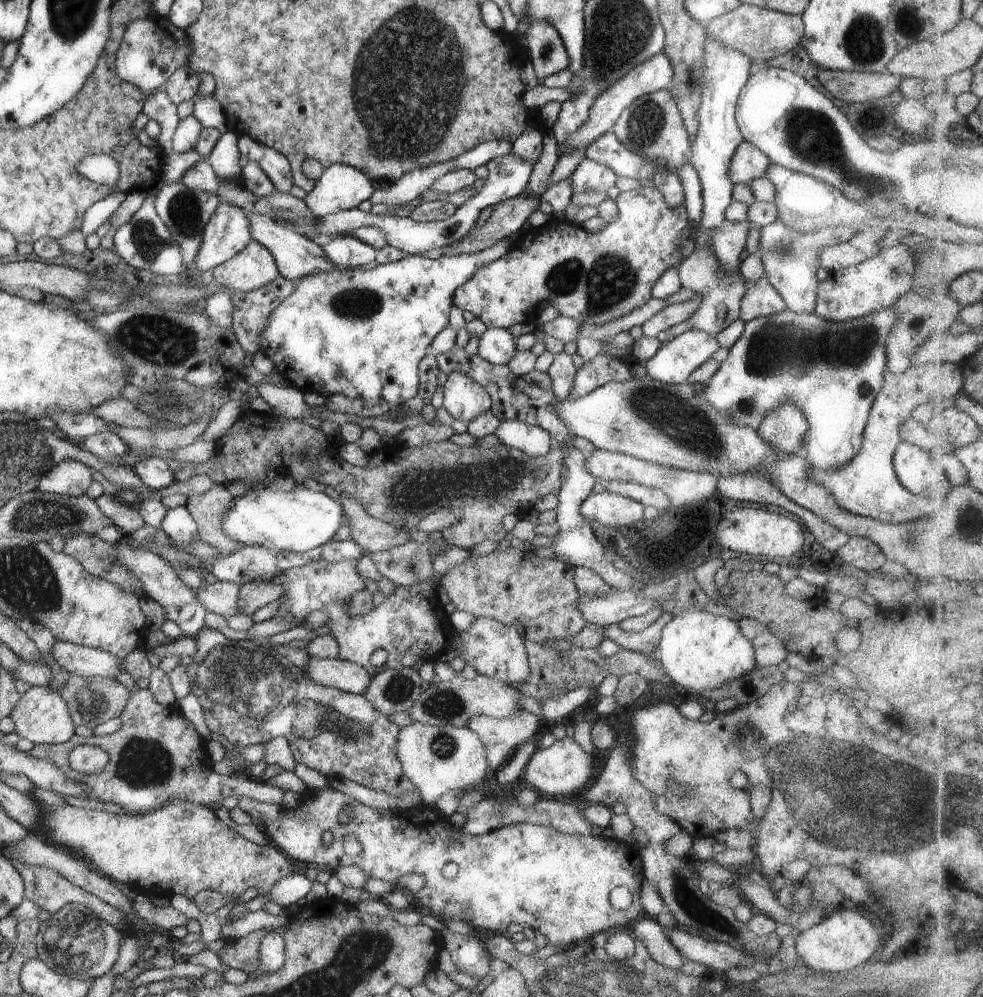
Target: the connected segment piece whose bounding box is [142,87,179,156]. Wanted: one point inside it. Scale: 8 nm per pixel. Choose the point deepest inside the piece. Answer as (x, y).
(158, 107)

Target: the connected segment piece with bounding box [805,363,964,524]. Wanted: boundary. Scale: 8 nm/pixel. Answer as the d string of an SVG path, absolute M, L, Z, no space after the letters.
M919 364L907 367L901 374L884 371L881 388L869 408L869 418L863 428L862 441L853 460L839 466L837 470L821 470L809 464L805 476L821 484L833 496L837 506L849 514L887 524L905 524L929 516L937 510L937 499L911 494L899 484L895 476L892 456L900 441L898 428L907 417L955 399L963 394L963 388L964 370L958 364Z

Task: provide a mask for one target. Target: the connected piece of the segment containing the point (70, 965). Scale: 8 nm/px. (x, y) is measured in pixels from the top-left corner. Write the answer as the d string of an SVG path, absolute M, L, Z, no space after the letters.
M77 903L64 904L57 912L50 914L49 918L39 924L36 936L37 959L44 961L47 968L52 968L58 973L65 973L69 978L94 981L107 974L115 964L122 939L123 935L120 932L109 926L99 916L95 916L89 908Z

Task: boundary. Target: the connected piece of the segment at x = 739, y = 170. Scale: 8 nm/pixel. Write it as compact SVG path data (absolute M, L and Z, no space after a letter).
M742 141L733 150L733 156L727 164L727 176L733 184L747 183L755 178L763 177L763 172L772 164L764 152L757 150L748 142Z

